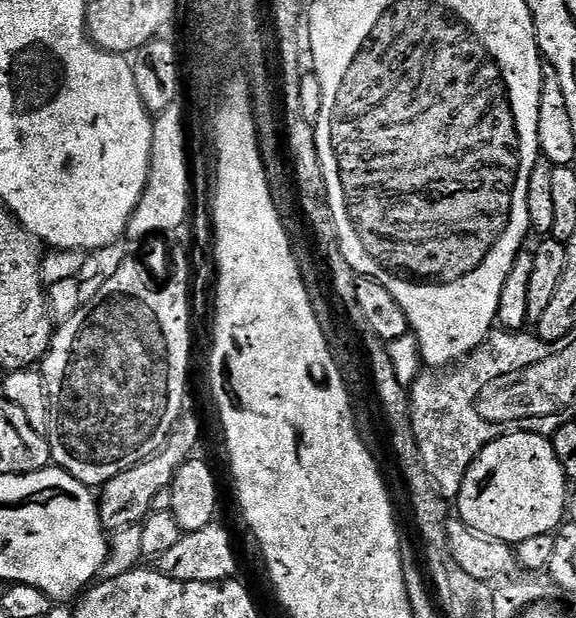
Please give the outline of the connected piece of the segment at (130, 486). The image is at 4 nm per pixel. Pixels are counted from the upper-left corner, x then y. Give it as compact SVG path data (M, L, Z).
M184 414L175 424L175 428L171 432L171 439L159 451L153 453L147 460L134 464L129 470L117 474L109 483L102 485L103 500L101 496L98 505L99 517L104 529L108 533L114 534L134 524L142 525L143 521L152 513L153 497L161 490L171 487L177 470L194 453L191 451L198 444L199 420L195 416Z

